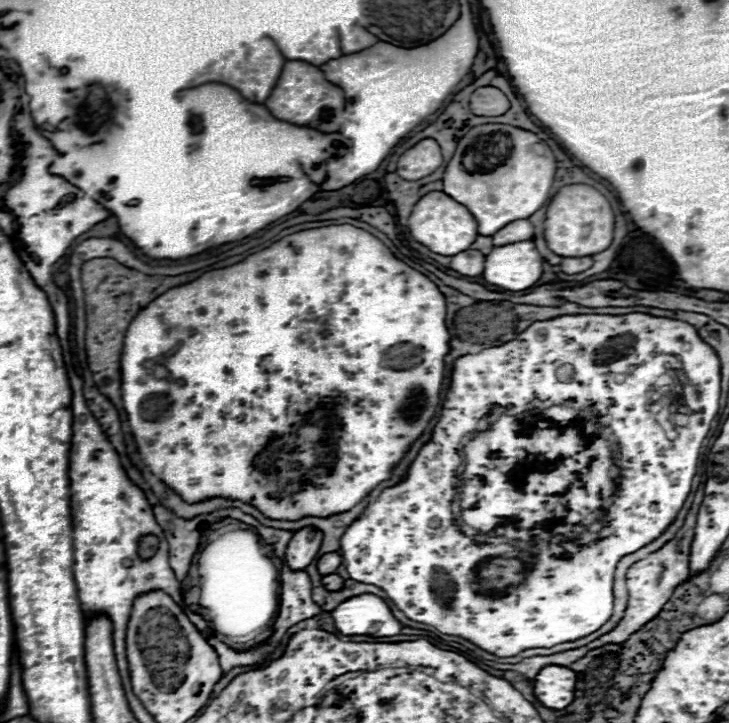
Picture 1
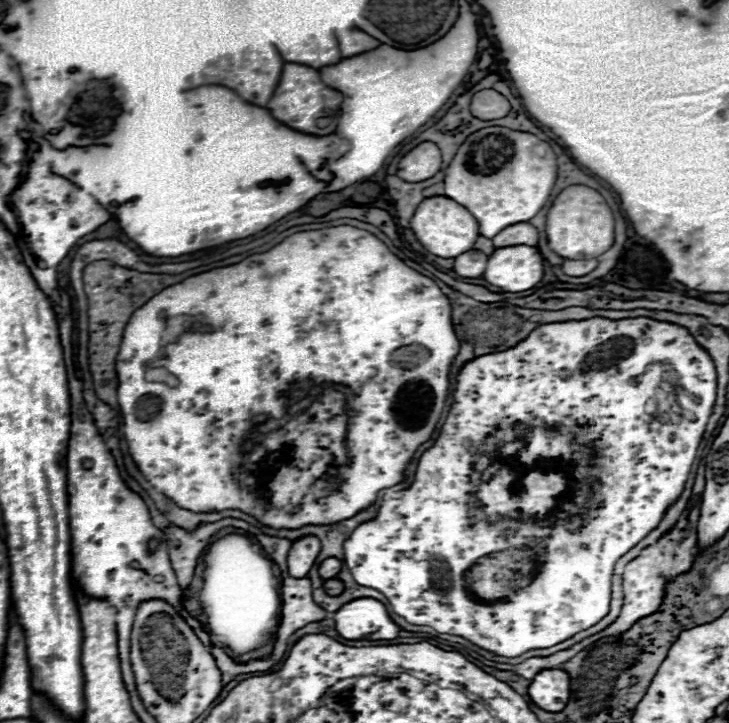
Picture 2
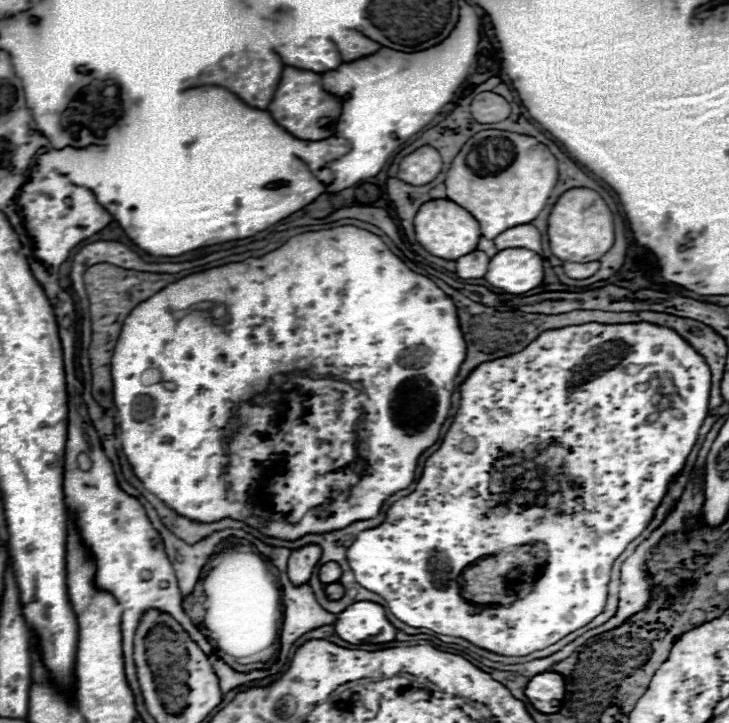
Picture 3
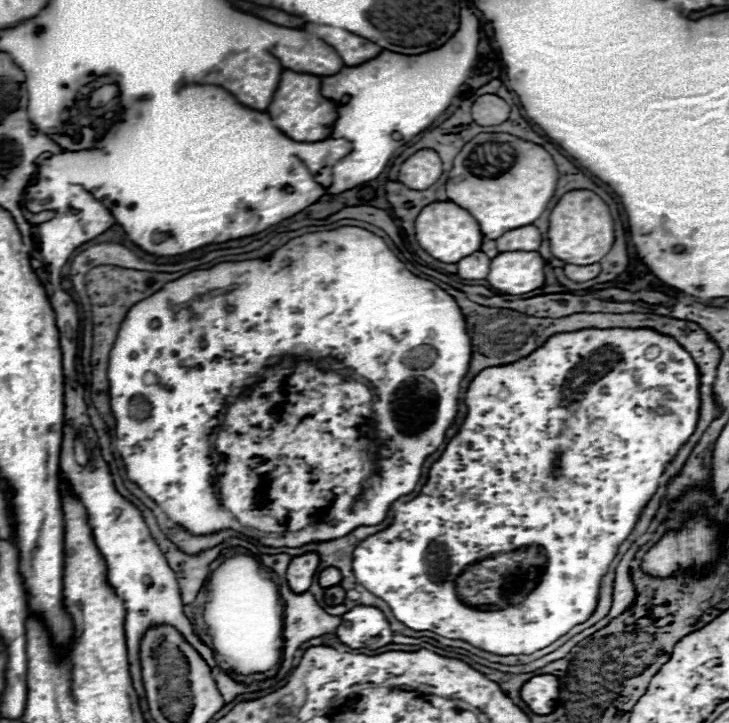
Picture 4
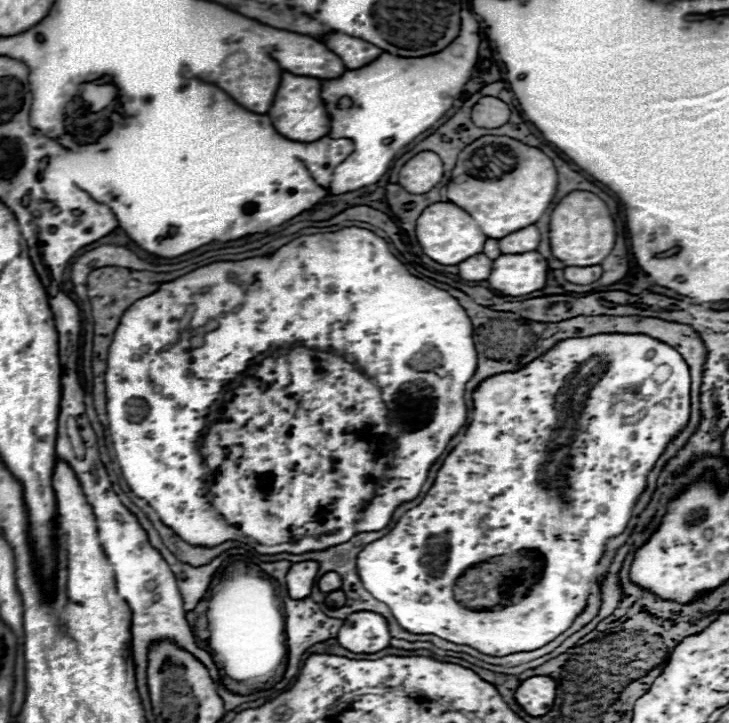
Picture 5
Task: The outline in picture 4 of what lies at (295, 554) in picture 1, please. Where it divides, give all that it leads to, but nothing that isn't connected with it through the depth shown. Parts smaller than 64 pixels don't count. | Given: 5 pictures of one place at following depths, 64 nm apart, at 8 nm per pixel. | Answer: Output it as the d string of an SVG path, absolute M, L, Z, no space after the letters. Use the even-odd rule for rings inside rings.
M306 552L302 556L292 558L288 564L288 572L286 572L288 586L298 594L306 592L318 570L318 562L320 562L320 556L316 552Z

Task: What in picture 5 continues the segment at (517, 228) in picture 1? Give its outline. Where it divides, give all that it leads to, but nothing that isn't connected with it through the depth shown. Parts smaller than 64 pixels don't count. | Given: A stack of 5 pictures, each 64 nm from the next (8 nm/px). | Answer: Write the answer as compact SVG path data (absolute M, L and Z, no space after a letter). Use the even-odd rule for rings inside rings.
M536 226L522 228L520 232L512 232L512 236L504 236L504 240L498 240L502 254L524 254L536 250L540 244L540 232Z

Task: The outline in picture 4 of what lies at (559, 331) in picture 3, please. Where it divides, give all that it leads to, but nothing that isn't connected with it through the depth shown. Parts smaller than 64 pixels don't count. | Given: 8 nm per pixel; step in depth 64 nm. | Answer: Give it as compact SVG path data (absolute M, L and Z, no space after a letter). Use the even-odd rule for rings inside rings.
M584 328L584 330L576 330L576 332L562 332L562 334L550 336L540 348L536 348L534 352L530 352L528 356L524 356L524 358L520 358L520 360L516 360L516 362L512 362L512 364L504 364L504 366L480 370L480 372L472 378L472 382L470 382L470 386L468 386L468 390L466 390L464 404L466 404L466 416L464 416L464 420L462 420L462 424L460 424L456 436L446 444L446 448L444 448L444 452L440 454L440 458L438 458L436 462L432 462L432 466L430 466L430 470L428 470L428 480L426 480L426 484L420 488L420 494L418 494L414 500L410 500L406 506L402 506L400 512L396 512L396 516L394 516L394 520L392 520L392 524L390 524L388 528L384 528L382 532L376 532L376 534L372 534L372 536L368 536L362 544L356 546L356 550L354 550L354 560L352 560L354 576L356 576L356 580L358 580L366 590L370 590L374 596L386 600L388 606L390 606L390 610L392 610L392 614L396 616L396 620L400 620L402 624L406 624L406 626L412 628L412 630L430 630L430 632L436 632L436 634L440 634L440 636L444 636L444 638L464 640L464 642L468 642L468 644L472 644L472 646L476 646L476 648L486 650L486 652L496 654L496 656L532 654L532 652L542 650L542 648L550 646L552 642L556 642L560 636L564 636L566 632L570 632L576 624L582 624L584 620L588 620L588 618L592 616L592 612L596 610L598 598L600 598L600 582L602 582L602 576L608 572L608 566L610 566L610 562L614 560L614 556L618 554L620 544L622 544L622 542L630 536L630 532L634 530L636 522L640 520L642 510L646 508L646 504L650 502L650 498L656 494L656 490L658 490L658 480L660 480L660 476L664 474L666 466L676 458L678 450L688 442L688 438L690 438L690 436L694 434L694 430L696 430L696 424L698 424L698 418L700 418L700 370L698 370L698 364L694 364L694 358L692 358L674 338L668 338L668 336L664 336L664 334L652 332L650 328L642 328L642 330L640 330L640 328L604 328L604 330L602 330L602 328ZM650 346L658 346L658 348L660 348L660 354L658 354L656 358L652 358L652 360L646 358L646 350L648 350ZM528 544L538 544L538 546L546 548L547 560L545 569L541 580L534 588L534 592L532 592L530 596L526 596L526 602L522 602L522 604L518 604L518 606L512 606L512 608L506 608L506 610L496 610L496 612L486 612L486 614L482 612L480 616L472 618L472 608L466 606L466 604L462 604L462 602L458 600L458 596L456 596L456 584L454 584L456 578L464 572L464 566L474 564L474 562L478 562L478 560L484 560L484 558L488 558L488 556L492 556L492 554L496 554L496 552L510 552L510 550L516 550L516 548L522 548L522 546L528 546Z

